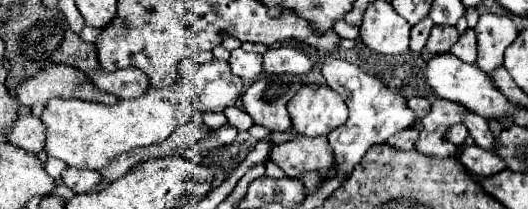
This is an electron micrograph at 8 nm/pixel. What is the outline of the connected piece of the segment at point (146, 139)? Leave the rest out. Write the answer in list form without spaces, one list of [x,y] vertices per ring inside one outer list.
[[[177,85],[163,89],[149,87],[145,95],[119,101],[117,105],[87,103],[81,99],[51,99],[41,115],[41,121],[47,127],[45,153],[61,159],[69,167],[101,171],[119,153],[165,141],[177,127],[191,121],[193,115],[195,107],[191,99],[187,99]]]

